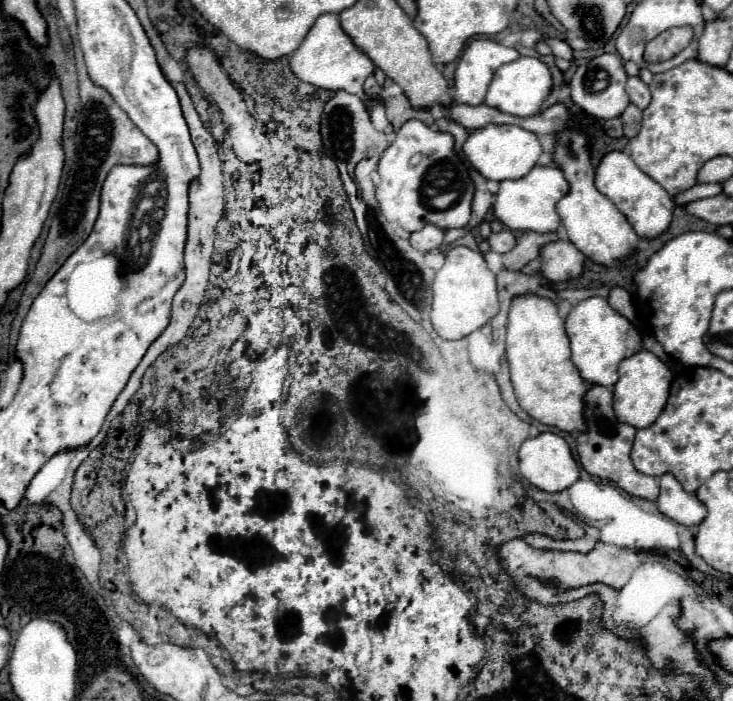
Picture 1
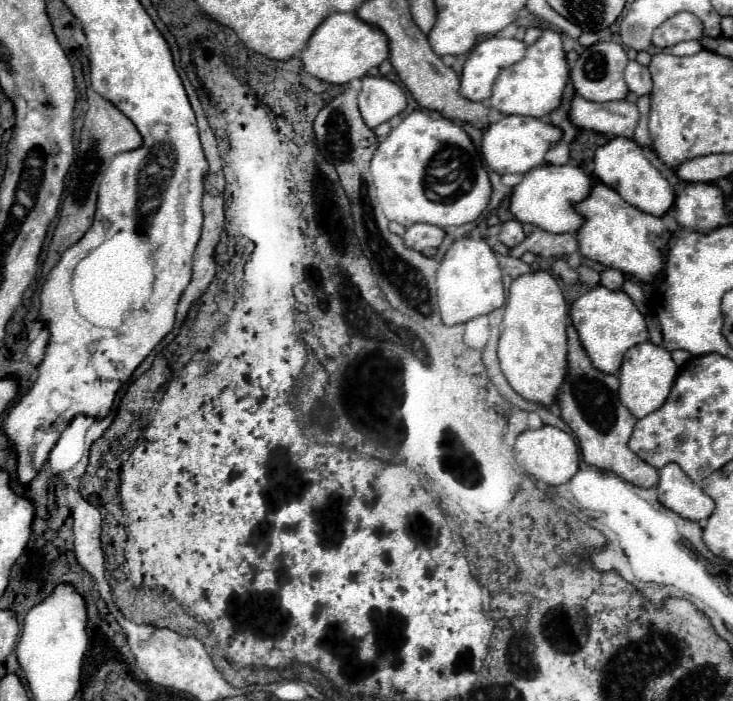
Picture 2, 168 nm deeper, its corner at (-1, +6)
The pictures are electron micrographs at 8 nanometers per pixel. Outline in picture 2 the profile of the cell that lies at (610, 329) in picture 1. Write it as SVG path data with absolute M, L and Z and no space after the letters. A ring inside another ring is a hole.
M605 286L589 288L571 304L571 320L589 360L605 374L617 374L625 350L649 340L645 318L623 290L607 290Z

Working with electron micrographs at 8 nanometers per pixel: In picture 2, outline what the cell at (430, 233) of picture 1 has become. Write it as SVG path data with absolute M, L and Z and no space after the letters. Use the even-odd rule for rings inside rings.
M413 224L411 228L407 228L403 240L409 248L415 248L419 252L423 252L425 248L437 248L443 242L445 230L433 224Z

